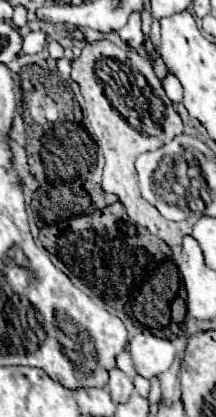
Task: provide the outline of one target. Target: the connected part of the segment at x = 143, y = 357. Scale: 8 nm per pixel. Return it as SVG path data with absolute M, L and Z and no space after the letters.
M138 332L130 340L128 348L136 372L144 378L154 378L160 372L168 370L176 356L176 350L170 340L156 338L150 332Z

